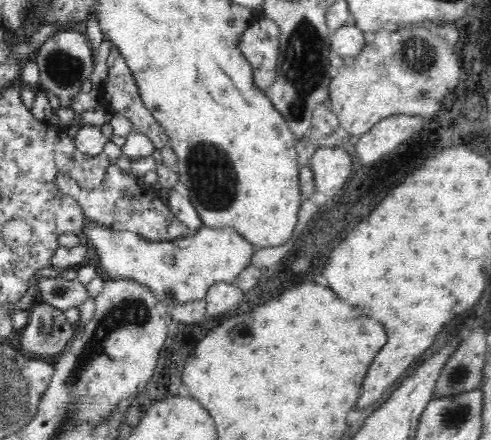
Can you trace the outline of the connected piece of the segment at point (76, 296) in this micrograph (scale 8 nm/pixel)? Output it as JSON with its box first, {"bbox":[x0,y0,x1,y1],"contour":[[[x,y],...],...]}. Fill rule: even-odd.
{"bbox":[31,276,91,312],"contour":[[[33,276],[31,283],[37,288],[39,302],[50,304],[63,312],[77,308],[87,298],[91,298],[85,285],[77,279],[67,280],[61,276],[37,279]]]}

